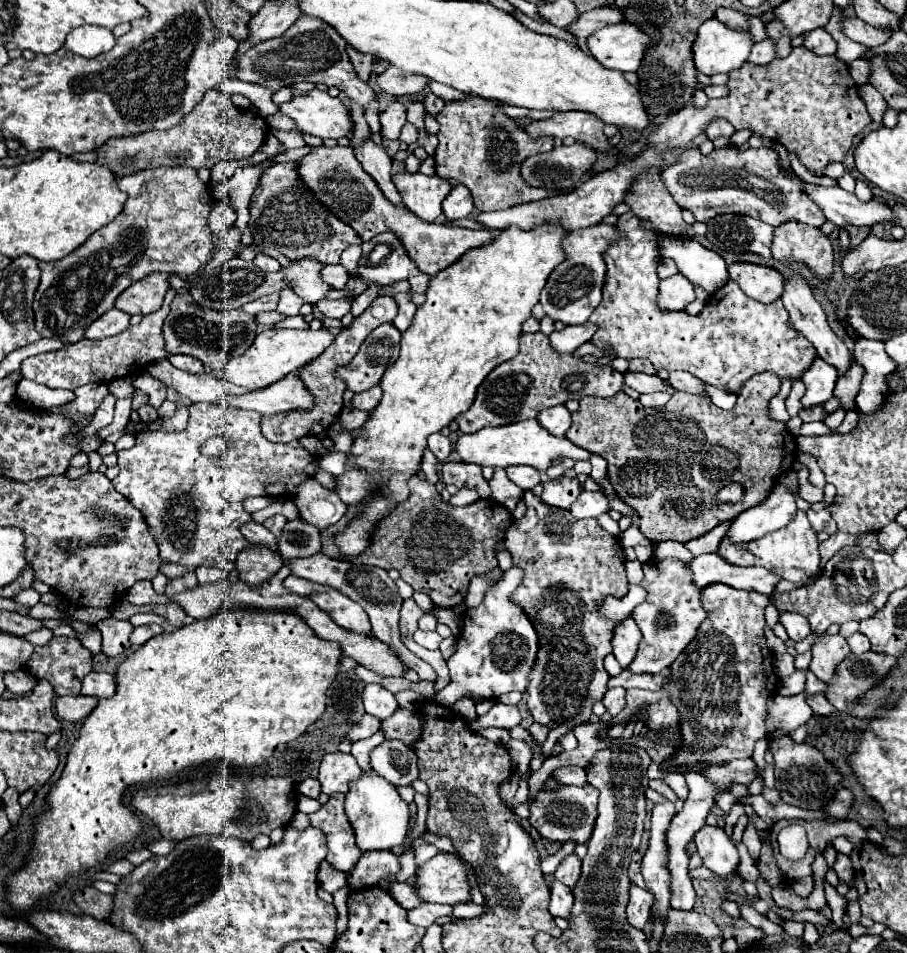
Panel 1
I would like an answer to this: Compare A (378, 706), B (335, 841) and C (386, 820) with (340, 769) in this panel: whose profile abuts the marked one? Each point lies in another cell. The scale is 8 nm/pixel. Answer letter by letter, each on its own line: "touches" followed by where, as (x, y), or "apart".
A: apart
B: touches (338, 792)
C: touches (353, 781)

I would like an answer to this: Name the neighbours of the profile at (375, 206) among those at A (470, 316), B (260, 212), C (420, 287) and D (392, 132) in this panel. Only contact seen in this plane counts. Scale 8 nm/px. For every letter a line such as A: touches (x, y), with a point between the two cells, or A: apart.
A: touches (462, 254)
B: touches (325, 205)
C: touches (425, 273)
D: apart

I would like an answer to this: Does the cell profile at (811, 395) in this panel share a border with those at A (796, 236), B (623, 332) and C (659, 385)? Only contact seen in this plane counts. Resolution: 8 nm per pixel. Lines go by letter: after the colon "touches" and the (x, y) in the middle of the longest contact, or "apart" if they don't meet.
A: apart
B: touches (809, 367)
C: apart

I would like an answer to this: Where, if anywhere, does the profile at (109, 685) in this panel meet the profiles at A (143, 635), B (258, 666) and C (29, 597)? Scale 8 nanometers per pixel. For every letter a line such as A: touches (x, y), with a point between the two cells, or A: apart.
A: apart
B: touches (114, 692)
C: apart

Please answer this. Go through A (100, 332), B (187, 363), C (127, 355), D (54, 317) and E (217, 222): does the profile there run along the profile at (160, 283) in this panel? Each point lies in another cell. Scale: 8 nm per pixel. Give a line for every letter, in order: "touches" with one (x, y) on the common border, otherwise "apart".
A: touches (122, 310)
B: apart
C: touches (161, 305)
D: touches (137, 281)
E: apart

